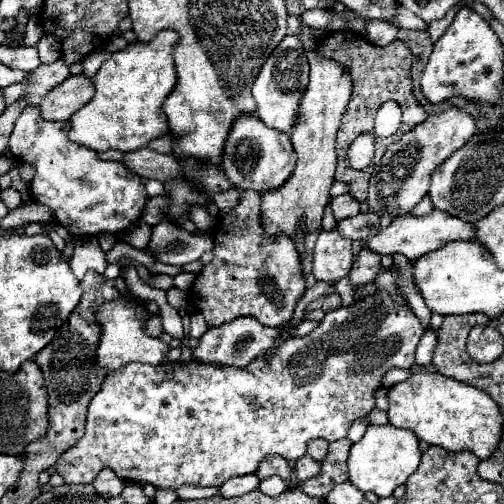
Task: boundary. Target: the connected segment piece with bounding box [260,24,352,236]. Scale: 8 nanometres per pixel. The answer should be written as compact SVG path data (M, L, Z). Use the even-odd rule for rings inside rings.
M302 24L298 36L304 40L304 50L310 60L310 84L300 104L300 124L296 124L290 134L294 152L298 154L294 176L290 176L288 184L284 184L280 192L264 192L262 196L260 222L268 236L274 236L278 232L294 236L296 230L300 230L300 224L304 226L304 234L318 232L322 228L322 216L326 204L330 202L330 186L334 182L336 170L334 136L340 126L340 116L344 114L344 108L352 94L352 82L348 80L348 72L344 72L344 68L340 68L340 64L336 64L334 60L324 60L324 56L318 56L314 52L318 38L310 34L310 28L306 24Z

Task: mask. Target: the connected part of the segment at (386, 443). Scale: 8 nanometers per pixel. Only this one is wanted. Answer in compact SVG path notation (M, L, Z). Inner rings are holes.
M392 424L386 426L368 426L360 442L352 444L348 458L350 482L362 492L374 492L378 498L388 498L392 492L406 484L408 476L420 464L418 440L408 430L400 430Z

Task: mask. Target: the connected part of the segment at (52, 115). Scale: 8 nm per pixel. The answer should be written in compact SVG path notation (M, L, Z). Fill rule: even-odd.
M70 76L64 84L48 92L40 102L40 116L47 121L69 121L72 114L88 104L94 96L92 80L86 76Z

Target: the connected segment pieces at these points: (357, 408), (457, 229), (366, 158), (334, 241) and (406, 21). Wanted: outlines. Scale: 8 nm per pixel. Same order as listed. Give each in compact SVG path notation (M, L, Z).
M382 270L378 274L378 278L374 280L374 284L378 284L378 292L374 296L356 300L352 306L348 308L336 308L332 312L328 312L324 316L324 320L318 324L318 328L304 336L304 338L288 338L284 340L278 350L266 358L266 360L254 360L252 366L248 368L216 368L212 364L200 364L196 360L190 362L166 362L160 366L150 366L150 364L128 364L124 370L108 374L102 382L100 392L92 398L90 408L88 408L88 420L86 420L86 434L82 436L82 440L66 450L60 460L56 462L56 470L60 476L64 476L64 480L68 484L90 484L100 470L104 468L112 468L116 472L118 478L122 478L124 482L142 482L142 484L152 484L156 488L180 488L184 484L194 484L194 486L220 486L226 480L234 478L234 476L244 476L244 474L254 474L260 466L260 462L270 456L270 454L278 454L282 458L286 458L288 462L296 462L298 458L302 458L306 454L308 442L314 438L324 438L328 442L346 438L348 428L352 426L354 420L358 418L366 418L372 408L376 406L374 402L374 394L378 388L382 388L382 378L388 372L388 362L390 368L412 368L414 366L414 350L418 346L420 336L424 334L424 328L420 324L420 320L416 318L416 314L408 308L406 298L400 294L400 288L396 286L396 276L394 270Z
M434 210L428 216L400 216L394 218L388 228L380 230L374 236L368 236L364 240L360 240L362 248L368 248L376 254L404 254L408 260L412 258L420 258L422 254L428 254L436 248L440 248L440 244L448 244L452 240L472 240L472 224L464 224L462 220L456 220L454 216L448 216L446 212Z
M358 136L356 142L348 146L348 160L350 166L360 170L366 168L374 156L374 138L376 136Z
M320 230L314 248L314 266L312 266L314 278L324 282L338 282L348 276L352 262L354 262L352 242L342 238L338 230L332 232Z
M398 10L398 14L390 20L390 24L398 26L398 28L410 28L410 30L426 30L428 24L422 22L414 12L406 12L406 10Z

